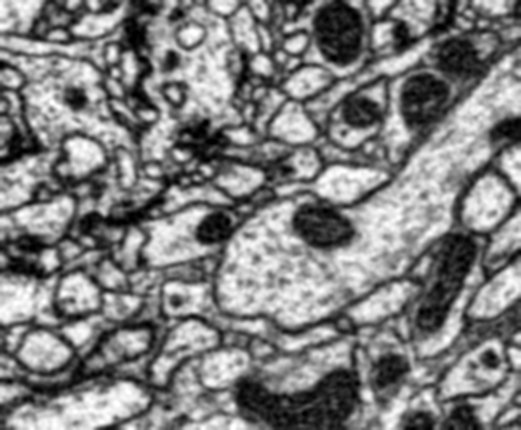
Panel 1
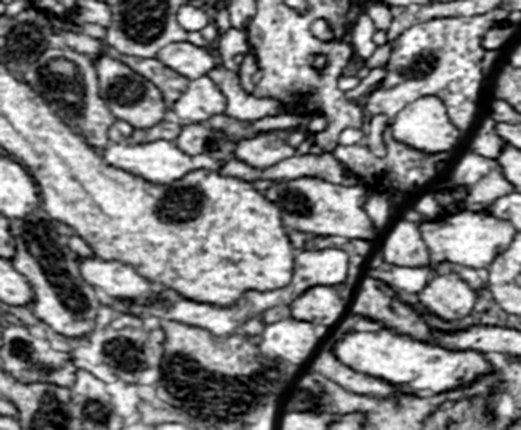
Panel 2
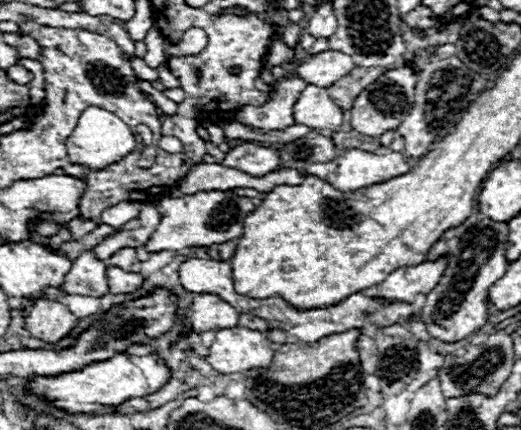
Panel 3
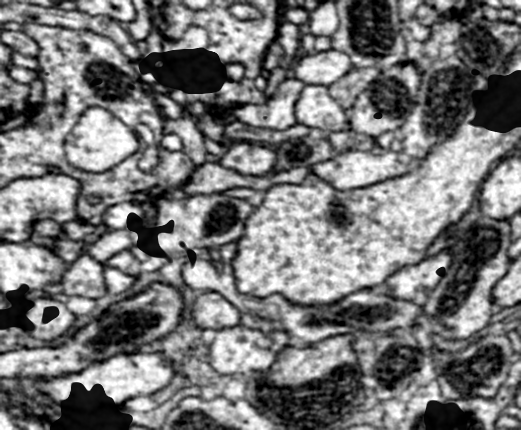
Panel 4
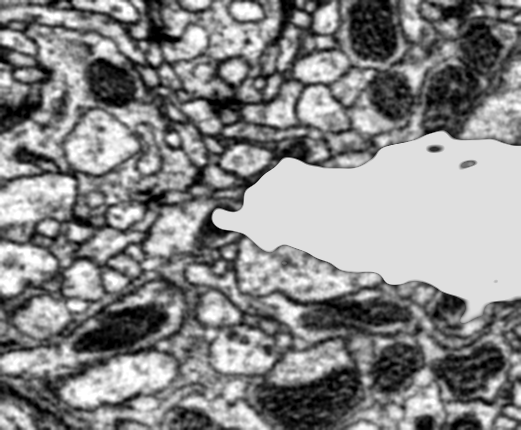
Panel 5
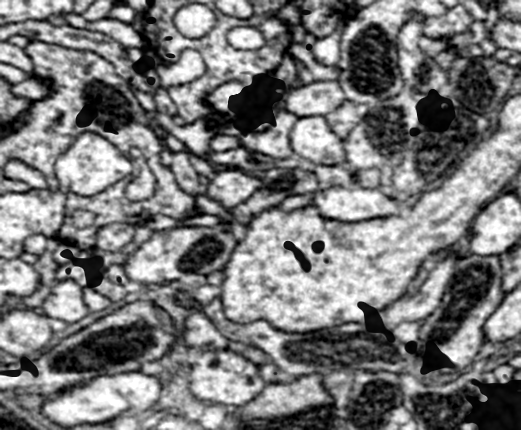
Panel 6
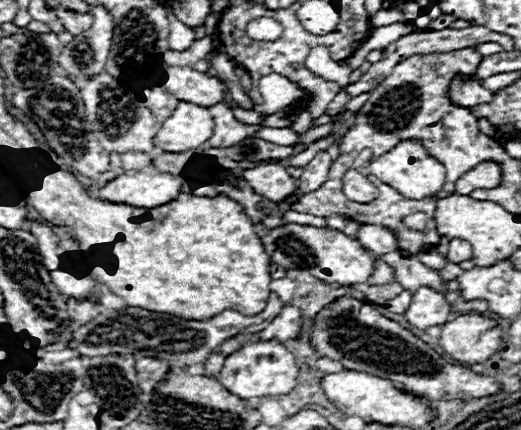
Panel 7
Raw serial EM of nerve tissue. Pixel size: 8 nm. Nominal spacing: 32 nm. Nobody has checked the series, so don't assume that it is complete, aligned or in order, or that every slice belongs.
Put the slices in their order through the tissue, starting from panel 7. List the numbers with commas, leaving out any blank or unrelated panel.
7, 6, 5, 4, 3, 2, 1

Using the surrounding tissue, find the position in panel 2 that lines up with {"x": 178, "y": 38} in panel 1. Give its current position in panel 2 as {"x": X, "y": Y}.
{"x": 311, "y": 7}

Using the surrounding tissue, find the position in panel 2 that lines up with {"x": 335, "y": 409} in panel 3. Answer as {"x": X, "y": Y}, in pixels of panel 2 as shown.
{"x": 193, "y": 403}

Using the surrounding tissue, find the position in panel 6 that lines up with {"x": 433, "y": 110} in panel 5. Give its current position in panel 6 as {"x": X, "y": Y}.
{"x": 426, "y": 148}

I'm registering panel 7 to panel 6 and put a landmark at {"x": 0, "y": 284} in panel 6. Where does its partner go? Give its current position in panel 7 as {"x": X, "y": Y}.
{"x": 492, "y": 293}

